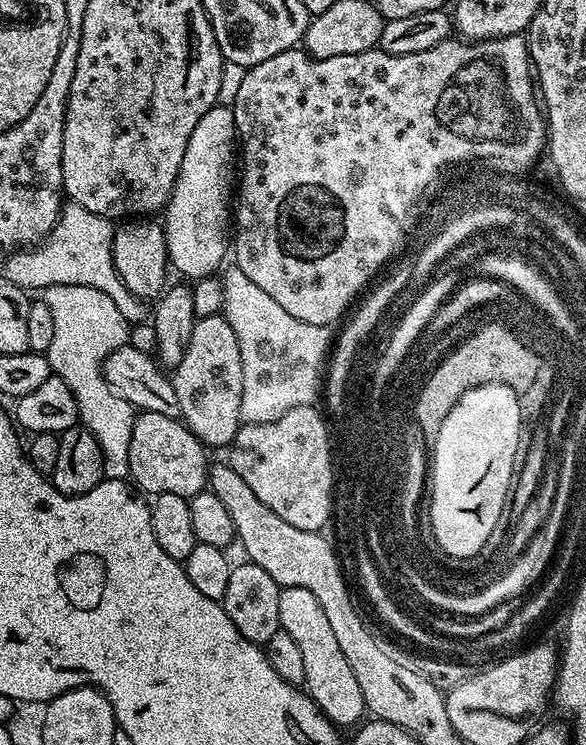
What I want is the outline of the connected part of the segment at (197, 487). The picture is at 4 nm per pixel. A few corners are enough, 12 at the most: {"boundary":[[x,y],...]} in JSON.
{"boundary":[[140,412],[128,475],[149,497],[208,488],[205,445],[183,420]]}

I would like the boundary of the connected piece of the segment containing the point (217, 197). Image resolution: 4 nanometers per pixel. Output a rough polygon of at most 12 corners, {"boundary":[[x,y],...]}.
{"boundary":[[217,104],[190,134],[162,216],[197,280],[230,248],[238,137]]}

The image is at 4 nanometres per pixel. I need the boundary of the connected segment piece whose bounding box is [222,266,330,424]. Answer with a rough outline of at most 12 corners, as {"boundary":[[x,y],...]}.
{"boundary":[[240,268],[222,315],[242,354],[241,421],[315,405],[329,329]]}

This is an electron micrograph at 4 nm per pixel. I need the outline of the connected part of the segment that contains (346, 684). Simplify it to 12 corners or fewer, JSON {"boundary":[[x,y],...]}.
{"boundary":[[281,588],[278,618],[306,691],[337,726],[366,716],[362,689],[318,598]]}

